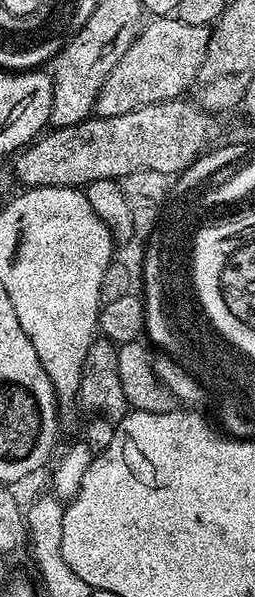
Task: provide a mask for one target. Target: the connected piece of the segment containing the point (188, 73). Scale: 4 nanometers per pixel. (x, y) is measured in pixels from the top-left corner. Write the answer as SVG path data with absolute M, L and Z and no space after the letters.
M175 16L149 20L132 40L132 45L118 59L118 67L106 75L98 91L95 116L113 117L138 107L156 105L159 101L175 101L183 98L194 85L194 74L200 70L202 56L202 29L191 26Z

